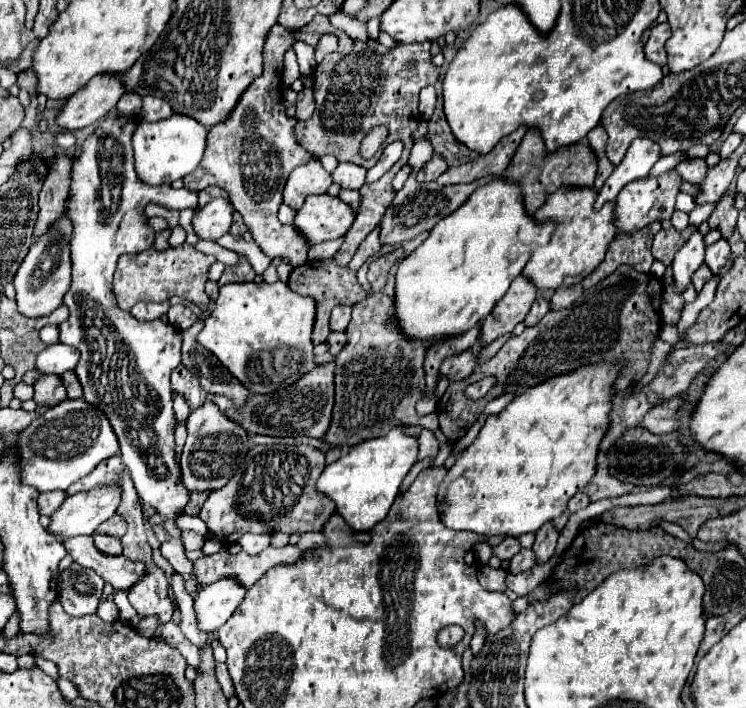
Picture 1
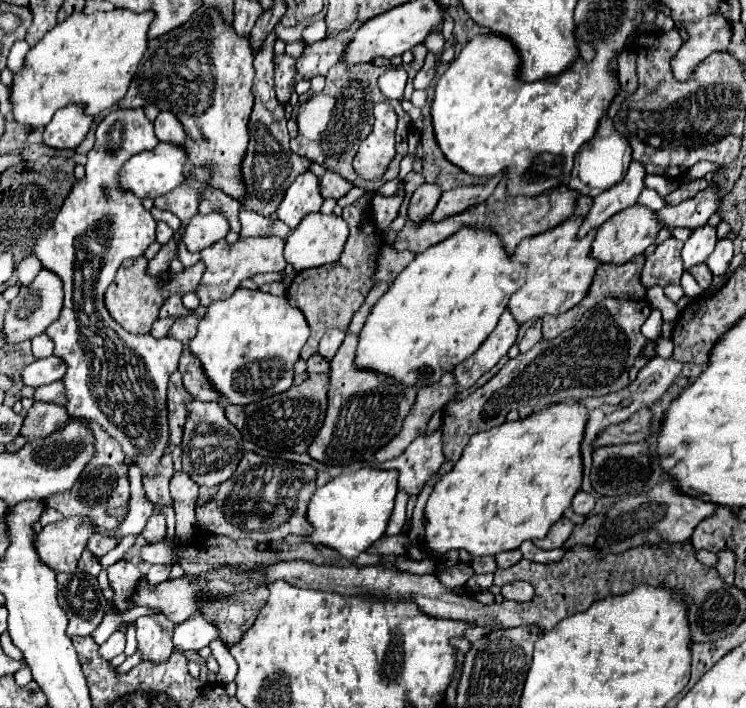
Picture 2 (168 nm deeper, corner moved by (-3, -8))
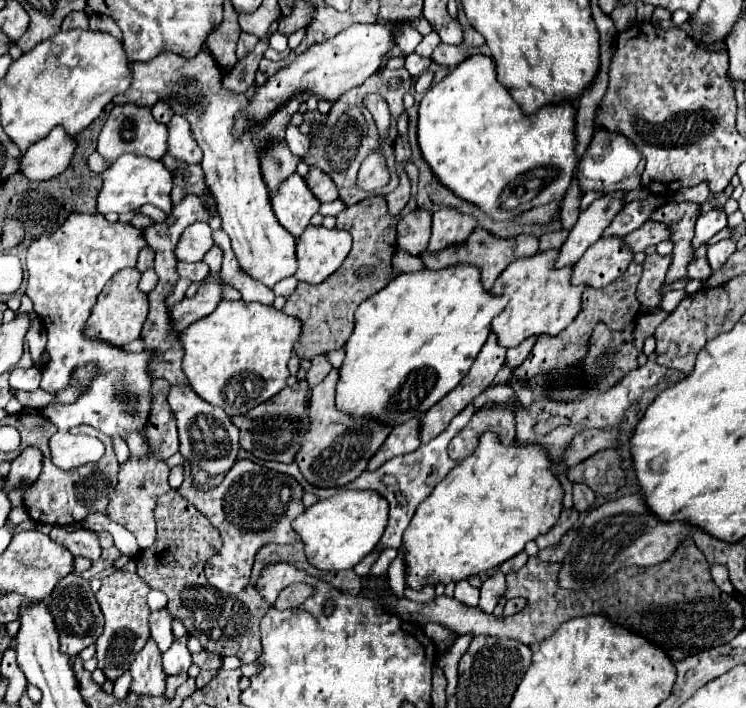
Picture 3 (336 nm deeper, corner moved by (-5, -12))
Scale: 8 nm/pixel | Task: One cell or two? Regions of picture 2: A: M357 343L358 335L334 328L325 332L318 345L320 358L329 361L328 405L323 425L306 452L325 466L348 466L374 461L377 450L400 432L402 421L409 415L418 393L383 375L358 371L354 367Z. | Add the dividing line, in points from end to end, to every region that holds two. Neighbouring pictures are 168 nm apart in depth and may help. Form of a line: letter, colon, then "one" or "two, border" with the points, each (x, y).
A: two, border (346, 333), (338, 347), (330, 361)

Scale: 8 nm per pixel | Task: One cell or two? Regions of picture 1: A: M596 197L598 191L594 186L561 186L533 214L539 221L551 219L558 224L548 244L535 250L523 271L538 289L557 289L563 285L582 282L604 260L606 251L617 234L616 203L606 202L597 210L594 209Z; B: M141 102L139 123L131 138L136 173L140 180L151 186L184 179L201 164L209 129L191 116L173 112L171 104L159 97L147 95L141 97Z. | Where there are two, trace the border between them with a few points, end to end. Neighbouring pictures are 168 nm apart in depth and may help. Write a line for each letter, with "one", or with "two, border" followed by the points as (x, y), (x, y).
A: one
B: two, border (173, 113), (155, 121), (139, 121)

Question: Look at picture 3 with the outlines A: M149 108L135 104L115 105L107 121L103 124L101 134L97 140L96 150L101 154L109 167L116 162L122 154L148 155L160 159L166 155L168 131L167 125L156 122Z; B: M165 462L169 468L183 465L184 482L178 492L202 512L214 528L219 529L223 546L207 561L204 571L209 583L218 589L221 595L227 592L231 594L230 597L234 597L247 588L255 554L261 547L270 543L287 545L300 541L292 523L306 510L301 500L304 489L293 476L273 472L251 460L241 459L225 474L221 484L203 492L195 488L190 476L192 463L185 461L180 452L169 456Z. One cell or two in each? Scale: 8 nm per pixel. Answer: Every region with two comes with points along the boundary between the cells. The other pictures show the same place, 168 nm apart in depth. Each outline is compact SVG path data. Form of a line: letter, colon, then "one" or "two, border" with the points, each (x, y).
A: one
B: one

